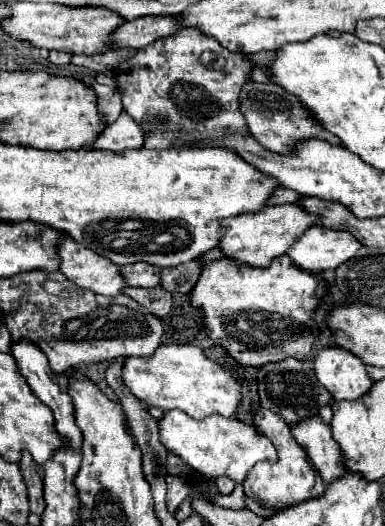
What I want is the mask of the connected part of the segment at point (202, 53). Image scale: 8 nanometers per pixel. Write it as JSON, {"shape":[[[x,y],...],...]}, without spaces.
{"shape":[[[184,27],[176,31],[172,37],[158,39],[156,43],[140,49],[134,57],[124,61],[120,67],[116,67],[116,81],[118,91],[122,95],[122,103],[126,113],[136,123],[148,123],[148,135],[146,135],[146,149],[172,149],[178,143],[184,143],[182,139],[186,135],[198,133],[198,147],[210,145],[216,139],[224,139],[226,133],[238,133],[242,137],[248,137],[248,125],[240,111],[240,89],[252,81],[252,69],[254,63],[248,59],[246,53],[240,51],[228,51],[222,47],[216,39],[210,35],[204,35],[196,27]]]}

